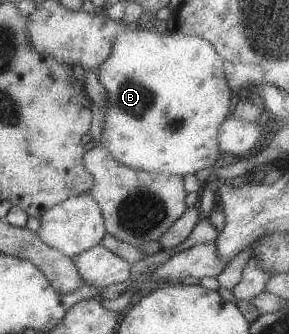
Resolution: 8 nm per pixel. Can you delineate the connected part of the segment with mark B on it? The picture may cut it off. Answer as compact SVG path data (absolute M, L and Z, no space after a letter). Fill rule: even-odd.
M149 21L129 25L125 27L122 33L119 33L115 37L108 57L97 67L96 75L103 90L106 92L106 103L102 108L99 108L102 114L102 123L104 123L99 143L111 153L111 156L116 161L135 170L154 172L164 176L179 175L183 177L184 175L188 175L188 173L193 174L198 169L212 166L217 160L219 156L217 140L218 126L230 115L230 109L232 108L235 97L230 89L228 89L221 57L206 40L200 39L198 36L182 35L174 29L166 30L163 26L153 24Z

